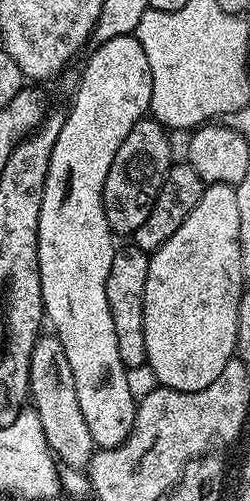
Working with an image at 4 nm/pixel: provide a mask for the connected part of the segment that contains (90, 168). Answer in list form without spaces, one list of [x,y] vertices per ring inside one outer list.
[[[134,35],[109,39],[94,47],[95,54],[83,69],[75,102],[63,118],[61,135],[57,135],[57,143],[53,143],[51,148],[51,162],[39,212],[37,255],[43,312],[49,325],[55,328],[52,329],[54,336],[58,337],[61,347],[65,347],[65,359],[69,359],[69,371],[73,371],[73,387],[77,387],[77,403],[81,407],[85,427],[89,427],[89,435],[93,435],[93,443],[99,449],[115,449],[131,433],[137,397],[131,394],[131,381],[127,378],[130,377],[129,371],[121,363],[121,355],[117,352],[113,317],[109,315],[109,303],[105,299],[105,283],[109,279],[109,267],[115,258],[117,245],[111,242],[113,234],[105,219],[103,188],[113,155],[117,155],[117,147],[125,143],[125,135],[129,135],[129,131],[133,131],[137,122],[144,120],[150,110],[151,75],[147,72],[143,48]]]

